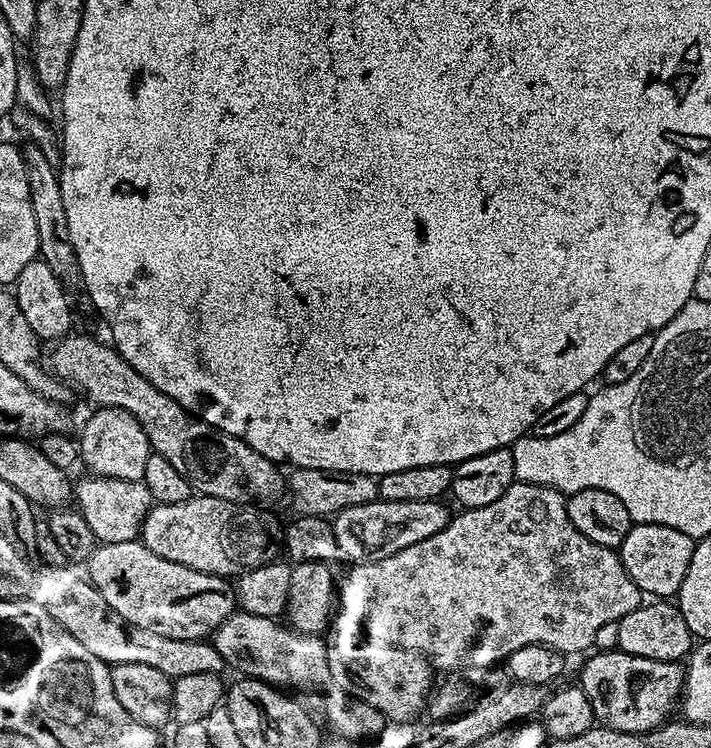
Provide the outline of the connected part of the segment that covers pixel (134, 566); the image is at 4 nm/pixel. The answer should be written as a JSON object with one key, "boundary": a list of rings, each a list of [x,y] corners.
{"boundary":[[[139,539],[100,544],[87,562],[86,576],[126,622],[175,640],[203,641],[211,637],[238,608],[233,585],[225,577],[166,562]]]}

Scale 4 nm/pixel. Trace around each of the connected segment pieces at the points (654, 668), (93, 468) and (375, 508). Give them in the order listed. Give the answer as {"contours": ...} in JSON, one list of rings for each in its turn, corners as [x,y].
{"contours":[[[[600,650],[595,654],[587,657],[578,687],[590,698],[590,706],[603,727],[623,732],[650,732],[673,715],[672,703],[675,700],[677,703],[684,691],[683,663],[638,658],[619,650]]],[[[96,408],[93,413],[78,435],[80,460],[88,467],[87,471],[106,478],[143,480],[150,449],[146,434],[142,434],[142,426],[138,426],[138,418],[126,414],[121,408]]],[[[379,499],[366,506],[350,506],[337,512],[332,520],[332,529],[338,542],[339,555],[358,565],[368,560],[390,558],[398,554],[398,550],[406,550],[406,546],[414,546],[414,542],[422,542],[430,538],[430,534],[438,534],[438,530],[445,528],[449,519],[450,511],[440,500],[390,502]]]]}

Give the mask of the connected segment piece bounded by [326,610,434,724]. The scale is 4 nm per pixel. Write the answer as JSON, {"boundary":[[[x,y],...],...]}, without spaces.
{"boundary":[[[343,610],[337,611],[326,643],[332,684],[352,699],[361,700],[366,706],[374,706],[385,721],[392,723],[393,720],[396,724],[404,724],[425,711],[426,698],[432,695],[434,687],[434,669],[429,657],[369,640],[360,627],[360,621]]]}

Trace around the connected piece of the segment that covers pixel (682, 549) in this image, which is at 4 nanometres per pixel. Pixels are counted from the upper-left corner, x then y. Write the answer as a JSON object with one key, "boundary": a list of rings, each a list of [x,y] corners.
{"boundary":[[[633,524],[618,551],[626,574],[630,574],[641,593],[648,595],[649,592],[652,598],[672,598],[679,593],[686,570],[690,570],[690,558],[695,549],[692,537],[682,534],[682,530],[657,524]]]}

